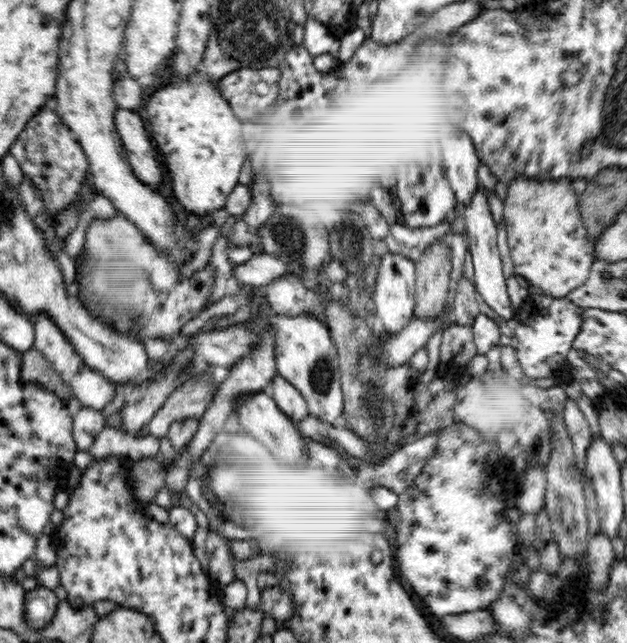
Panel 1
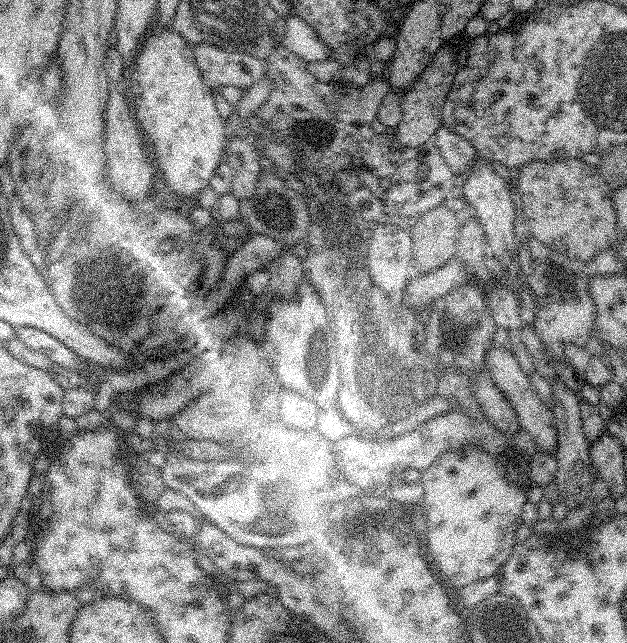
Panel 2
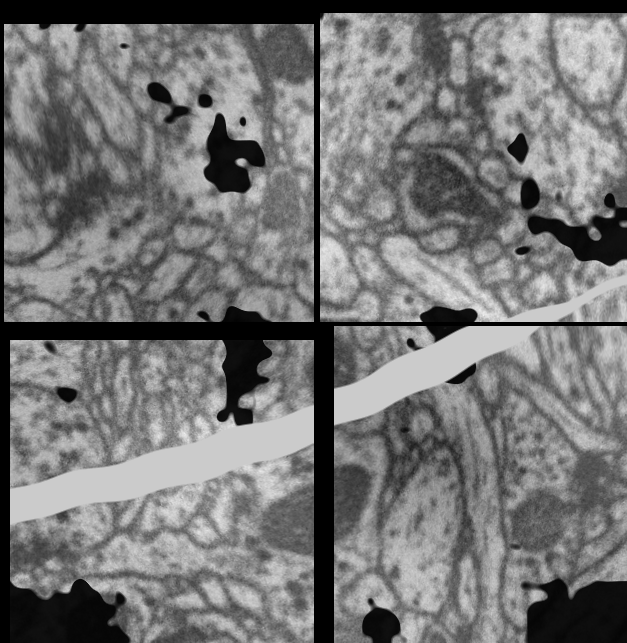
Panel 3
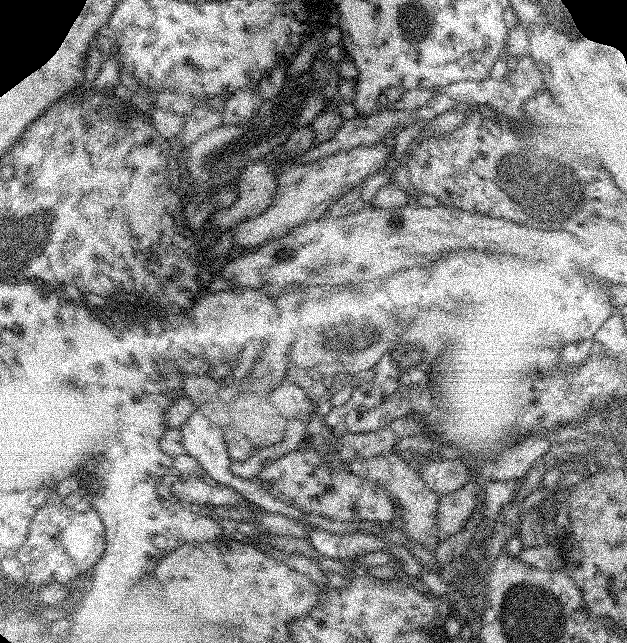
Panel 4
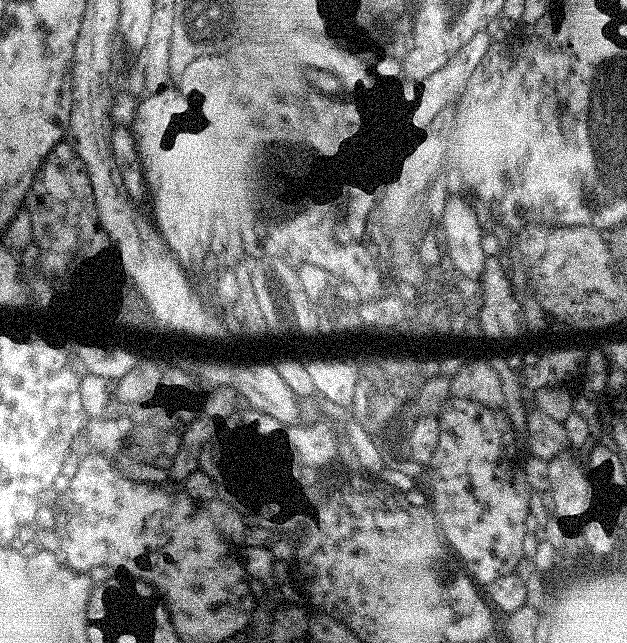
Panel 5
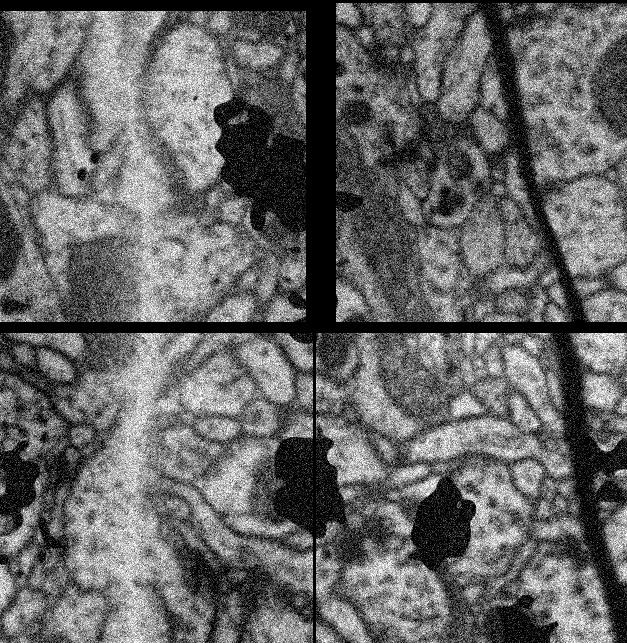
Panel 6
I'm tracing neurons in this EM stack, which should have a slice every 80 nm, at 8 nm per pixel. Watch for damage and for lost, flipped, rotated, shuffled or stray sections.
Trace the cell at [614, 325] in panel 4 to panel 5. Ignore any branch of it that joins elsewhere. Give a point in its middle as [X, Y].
[157, 74]

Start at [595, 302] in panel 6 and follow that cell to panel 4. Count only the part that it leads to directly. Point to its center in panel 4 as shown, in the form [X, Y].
[62, 543]

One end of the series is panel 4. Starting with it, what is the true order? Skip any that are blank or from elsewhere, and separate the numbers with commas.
4, 3, 5, 1, 2, 6

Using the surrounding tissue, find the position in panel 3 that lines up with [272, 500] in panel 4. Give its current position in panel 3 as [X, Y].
[138, 347]

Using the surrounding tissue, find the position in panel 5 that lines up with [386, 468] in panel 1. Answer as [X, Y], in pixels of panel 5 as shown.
[407, 439]

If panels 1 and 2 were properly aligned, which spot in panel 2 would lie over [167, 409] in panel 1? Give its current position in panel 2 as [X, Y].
[171, 427]

